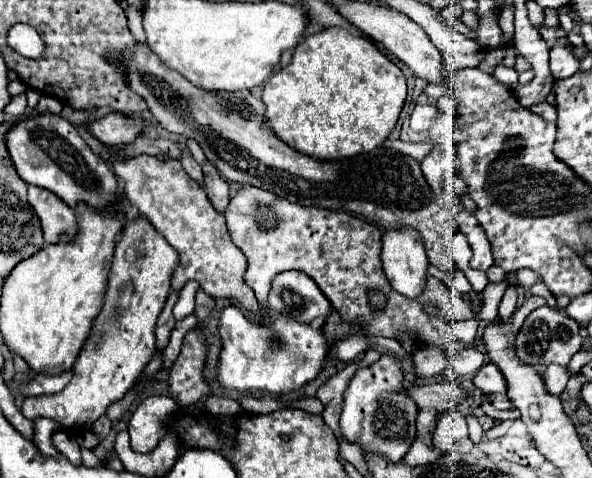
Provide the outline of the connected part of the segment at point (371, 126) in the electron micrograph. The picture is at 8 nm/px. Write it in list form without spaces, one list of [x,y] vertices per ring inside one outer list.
[[[325,27],[319,33],[307,35],[303,39],[303,43],[299,43],[299,49],[295,49],[291,65],[287,65],[281,71],[277,71],[275,75],[271,75],[267,79],[267,83],[265,83],[265,87],[263,87],[263,103],[267,107],[265,109],[265,117],[267,117],[267,125],[271,127],[271,131],[281,141],[285,141],[287,145],[291,145],[293,149],[299,149],[301,153],[307,153],[307,155],[311,155],[315,159],[345,159],[345,157],[367,153],[367,151],[379,147],[387,139],[387,135],[391,133],[391,129],[395,127],[397,117],[399,117],[401,107],[403,107],[403,101],[405,101],[405,95],[407,95],[407,89],[405,89],[405,75],[403,75],[403,71],[387,55],[383,55],[371,41],[367,41],[365,37],[355,37],[355,35],[351,35],[343,27]]]

